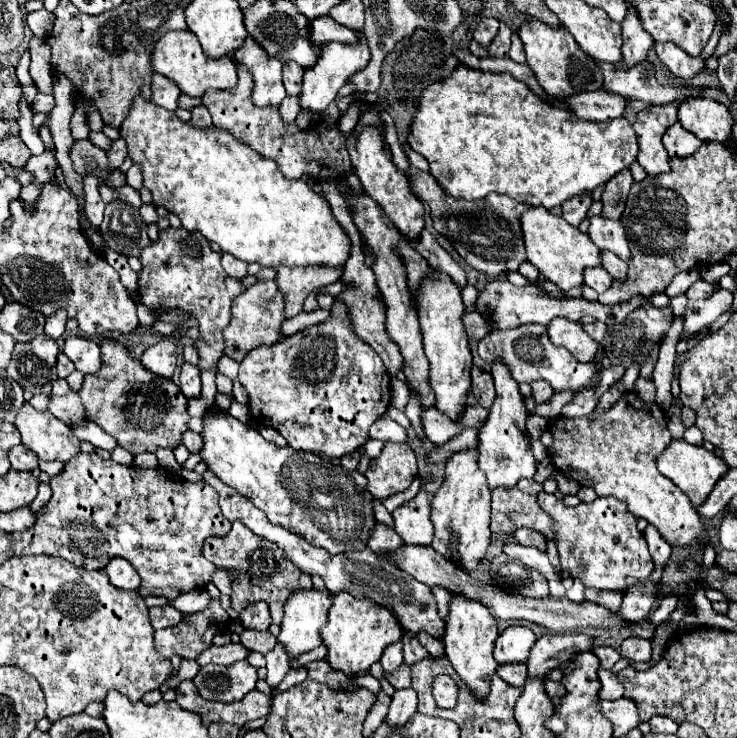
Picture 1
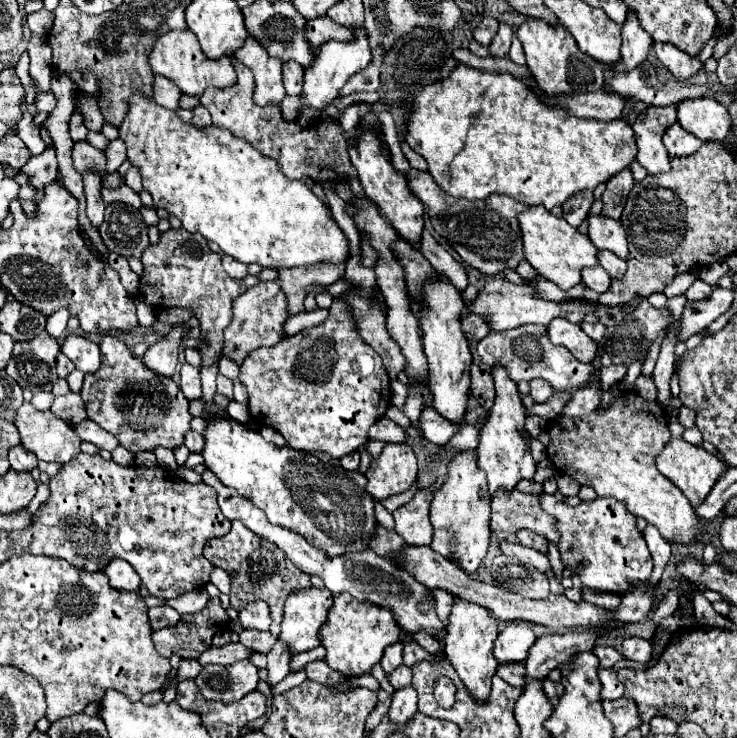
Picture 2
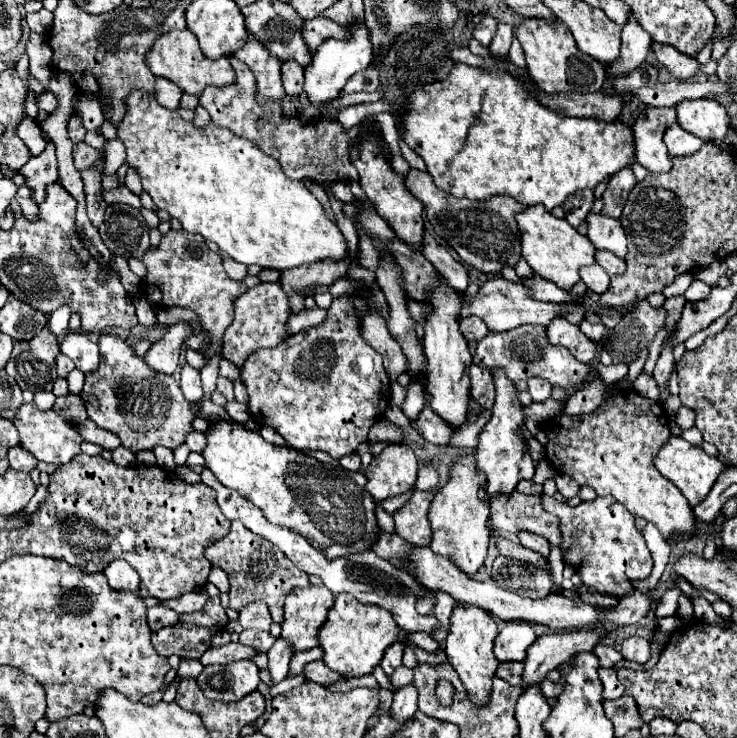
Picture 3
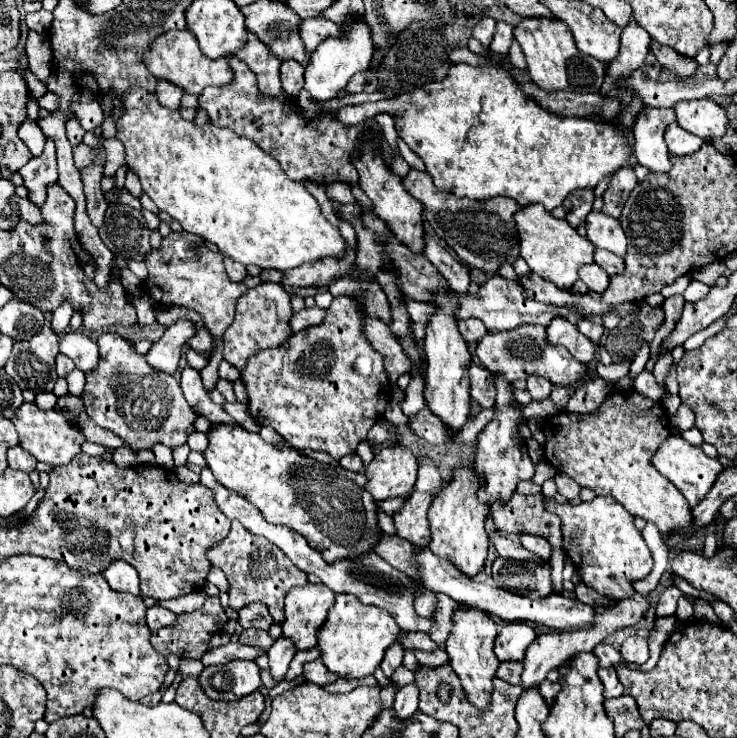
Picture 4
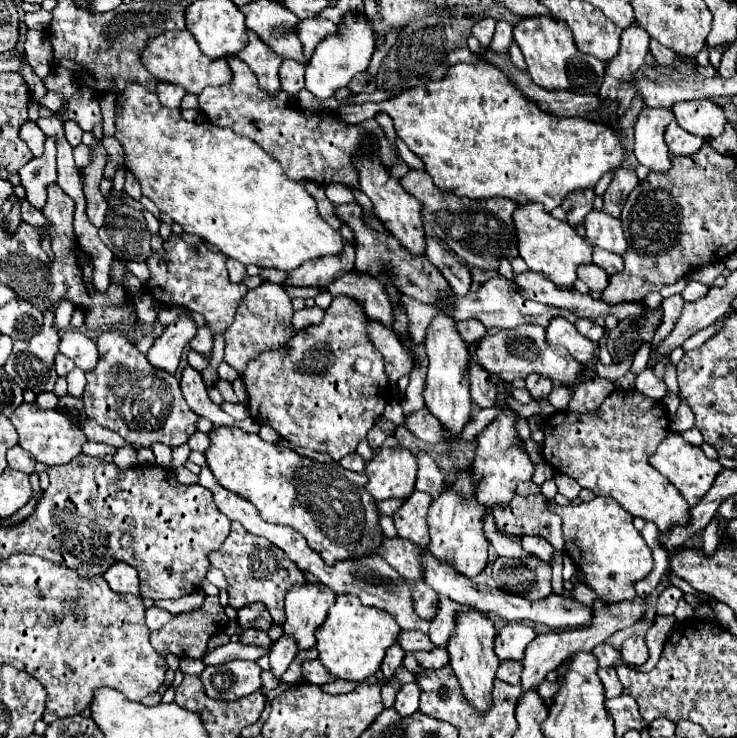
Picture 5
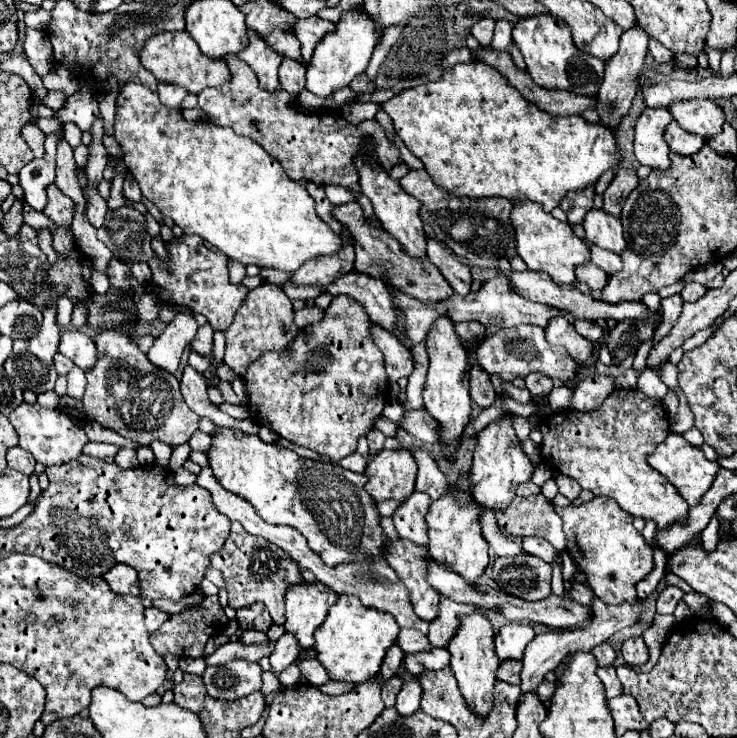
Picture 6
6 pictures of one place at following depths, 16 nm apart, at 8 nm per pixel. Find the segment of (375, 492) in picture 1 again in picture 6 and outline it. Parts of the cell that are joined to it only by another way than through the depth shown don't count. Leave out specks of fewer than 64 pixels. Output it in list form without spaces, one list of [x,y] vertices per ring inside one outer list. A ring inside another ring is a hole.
[[[402,448],[402,450],[380,450],[372,462],[366,466],[366,476],[368,476],[368,482],[366,482],[366,492],[378,502],[378,500],[388,500],[388,498],[394,498],[394,500],[406,500],[412,492],[414,492],[414,482],[416,482],[416,460],[414,456]]]

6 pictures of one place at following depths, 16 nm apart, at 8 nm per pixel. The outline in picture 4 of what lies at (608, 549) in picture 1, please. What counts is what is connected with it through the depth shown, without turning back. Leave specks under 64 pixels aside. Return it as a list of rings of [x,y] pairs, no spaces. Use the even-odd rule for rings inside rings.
[[[544,498],[544,506],[562,520],[564,558],[570,560],[582,582],[598,594],[614,600],[632,596],[632,584],[644,580],[652,572],[650,550],[634,526],[634,516],[620,502],[612,498],[594,498],[592,502],[570,506],[558,504],[554,498]]]

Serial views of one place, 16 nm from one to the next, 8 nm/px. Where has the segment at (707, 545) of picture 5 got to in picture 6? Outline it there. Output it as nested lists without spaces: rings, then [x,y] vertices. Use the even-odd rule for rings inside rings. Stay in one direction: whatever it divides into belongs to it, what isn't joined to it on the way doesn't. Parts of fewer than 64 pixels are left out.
[[[717,514],[712,516],[708,526],[702,532],[702,544],[706,551],[711,552],[719,541],[720,518]]]

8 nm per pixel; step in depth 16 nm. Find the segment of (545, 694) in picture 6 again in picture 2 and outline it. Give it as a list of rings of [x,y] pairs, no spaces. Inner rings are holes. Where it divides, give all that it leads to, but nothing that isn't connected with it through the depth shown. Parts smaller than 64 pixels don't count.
[[[544,680],[544,692],[546,692],[546,696],[554,702],[554,700],[558,700],[562,694],[564,694],[564,686],[560,684],[560,682],[552,682],[552,680]]]

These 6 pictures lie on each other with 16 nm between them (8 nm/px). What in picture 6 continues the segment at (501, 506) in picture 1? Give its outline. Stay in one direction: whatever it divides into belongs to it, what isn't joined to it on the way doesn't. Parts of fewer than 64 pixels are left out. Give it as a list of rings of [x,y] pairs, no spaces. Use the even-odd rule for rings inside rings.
[[[528,496],[510,502],[506,510],[494,510],[498,528],[510,536],[540,536],[556,550],[564,550],[562,520],[552,512],[550,502],[542,496]]]

